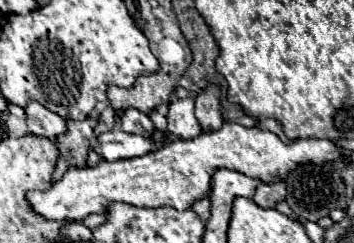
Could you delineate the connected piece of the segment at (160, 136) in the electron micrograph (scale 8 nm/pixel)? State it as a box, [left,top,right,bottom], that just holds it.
[94,127,172,161]

